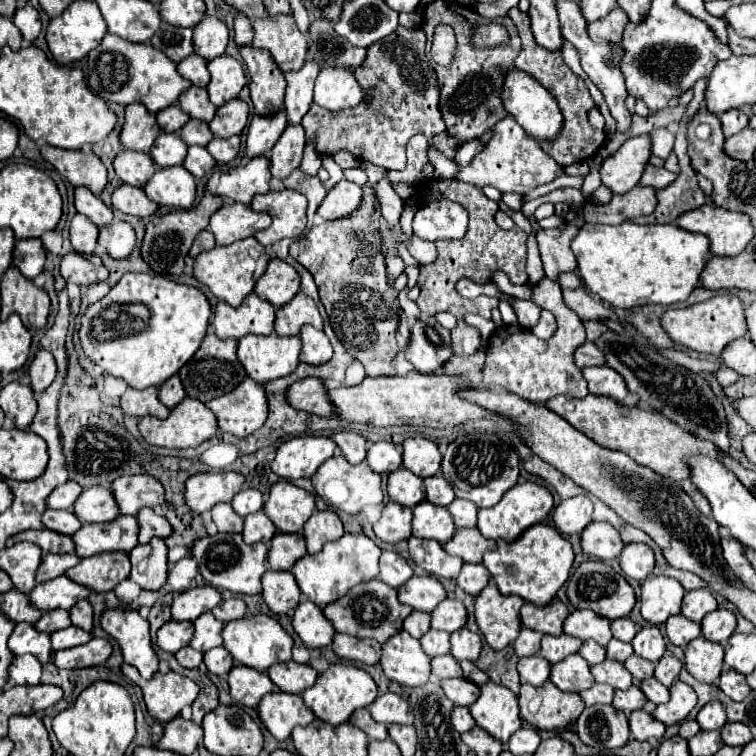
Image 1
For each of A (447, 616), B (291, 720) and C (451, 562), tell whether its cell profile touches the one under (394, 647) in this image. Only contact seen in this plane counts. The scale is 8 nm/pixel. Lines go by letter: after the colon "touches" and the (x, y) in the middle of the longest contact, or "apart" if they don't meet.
A: apart
B: apart
C: apart

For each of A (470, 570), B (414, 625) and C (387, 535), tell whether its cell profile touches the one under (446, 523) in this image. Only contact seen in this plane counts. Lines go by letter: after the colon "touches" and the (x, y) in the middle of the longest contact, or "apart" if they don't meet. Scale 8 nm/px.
A: apart
B: apart
C: touches (410, 523)

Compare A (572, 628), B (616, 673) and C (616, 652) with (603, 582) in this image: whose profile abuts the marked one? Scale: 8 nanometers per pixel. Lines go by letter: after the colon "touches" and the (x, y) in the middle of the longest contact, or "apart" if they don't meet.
A: touches (595, 612)
B: apart
C: apart

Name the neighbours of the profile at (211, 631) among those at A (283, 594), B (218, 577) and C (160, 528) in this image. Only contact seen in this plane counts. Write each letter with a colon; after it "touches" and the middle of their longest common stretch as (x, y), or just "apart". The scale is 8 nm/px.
A: apart
B: apart
C: apart

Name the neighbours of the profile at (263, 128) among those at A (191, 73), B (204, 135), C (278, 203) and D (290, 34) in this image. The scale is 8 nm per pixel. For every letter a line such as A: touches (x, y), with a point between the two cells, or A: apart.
A: apart
B: apart
C: apart
D: apart

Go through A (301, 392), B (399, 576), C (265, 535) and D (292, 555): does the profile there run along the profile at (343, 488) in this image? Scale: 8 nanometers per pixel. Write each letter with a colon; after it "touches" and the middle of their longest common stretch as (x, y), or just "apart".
A: apart
B: apart
C: apart
D: apart

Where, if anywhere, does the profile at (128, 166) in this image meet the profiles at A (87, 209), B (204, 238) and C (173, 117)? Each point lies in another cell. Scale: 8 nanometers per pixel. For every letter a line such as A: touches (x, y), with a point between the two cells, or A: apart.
A: apart
B: apart
C: apart

